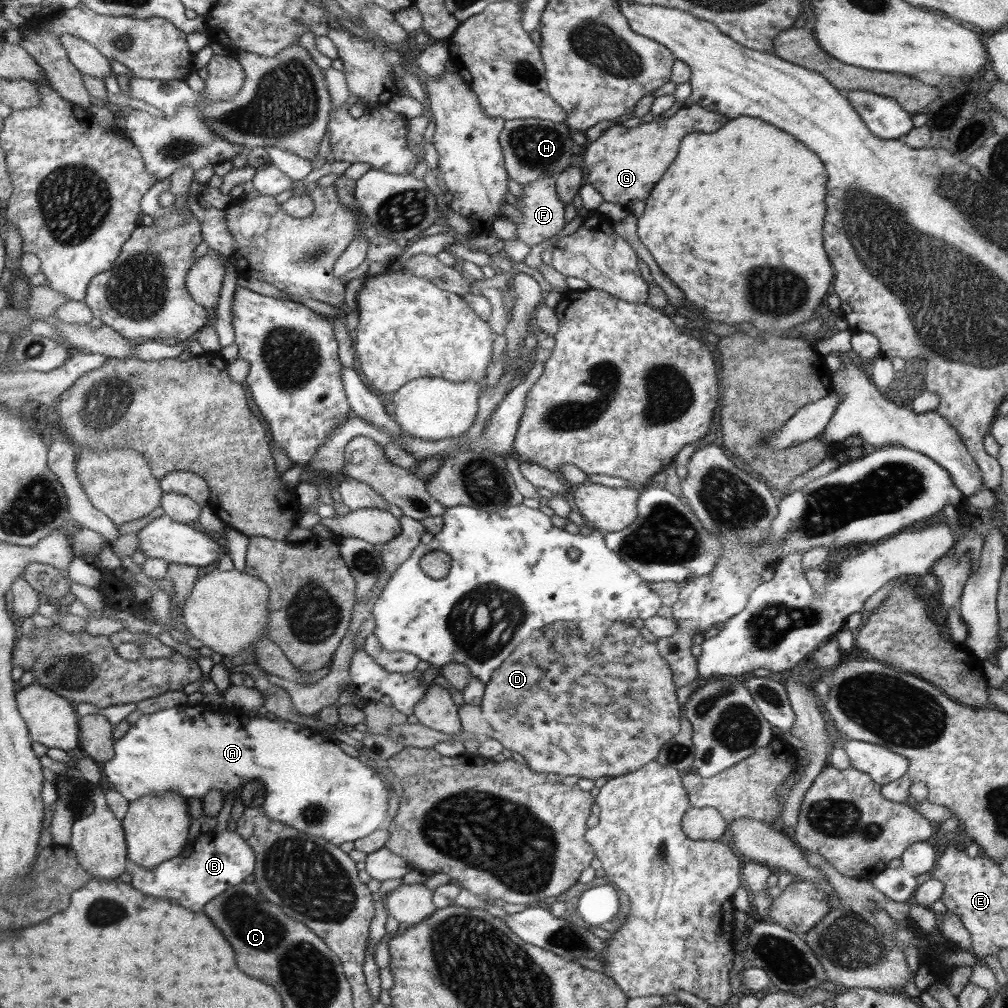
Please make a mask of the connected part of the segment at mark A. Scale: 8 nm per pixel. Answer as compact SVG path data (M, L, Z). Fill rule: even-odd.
M187 703L181 706L174 706L172 708L160 710L151 714L143 714L136 719L136 722L130 725L127 733L118 740L114 741L113 749L115 750L114 757L108 759L101 764L101 772L104 777L104 784L107 788L112 788L116 792L120 792L128 803L135 802L146 795L154 793L160 795L168 790L180 793L183 798L189 800L191 797L198 797L201 799L204 795L212 789L222 789L224 794L234 791L238 786L244 786L252 779L258 779L266 785L266 794L264 803L262 804L263 810L266 815L275 822L282 822L287 826L292 826L296 830L300 830L306 835L312 837L322 837L330 841L336 846L340 846L343 842L350 842L358 840L359 838L368 837L374 830L385 827L388 823L388 809L389 809L389 789L382 782L381 778L374 772L373 767L369 767L362 763L356 757L352 757L344 752L336 743L328 738L324 732L308 728L299 723L292 721L277 721L266 718L265 715L259 713L248 716L248 710L230 710L230 708L222 706L219 711L213 710L208 705L201 703L196 706L190 706Z

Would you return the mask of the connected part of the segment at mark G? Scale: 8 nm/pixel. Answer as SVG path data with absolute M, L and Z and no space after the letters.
M689 103L670 118L658 118L632 128L626 128L622 124L614 125L602 131L597 140L590 141L586 146L584 183L596 188L606 202L630 207L637 200L648 198L653 186L676 158L680 142L687 134L720 130L728 122L729 119L723 114Z

